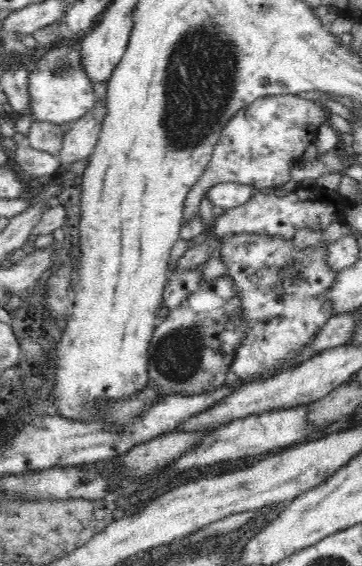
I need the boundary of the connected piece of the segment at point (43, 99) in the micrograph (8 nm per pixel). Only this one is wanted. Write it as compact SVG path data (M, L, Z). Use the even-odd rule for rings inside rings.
M61 41L35 60L29 75L30 105L26 111L31 120L49 121L60 125L72 123L88 113L97 103L94 83L90 82L90 77L86 75L81 53L80 41Z

